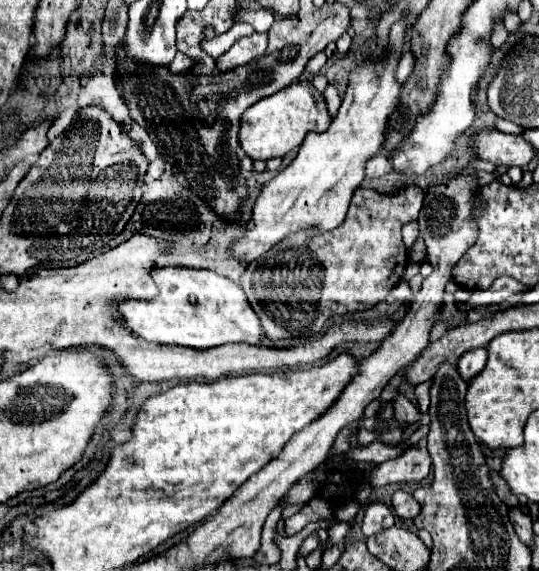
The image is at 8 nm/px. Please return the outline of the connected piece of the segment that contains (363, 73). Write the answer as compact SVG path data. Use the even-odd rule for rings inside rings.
M396 22L390 30L390 50L384 74L376 76L372 62L352 72L340 112L330 128L322 134L308 134L292 164L262 186L262 192L252 210L254 226L242 240L234 242L234 256L244 256L244 260L250 264L290 232L308 226L318 226L322 232L328 232L344 222L352 194L364 180L364 164L368 158L382 150L386 140L386 120L400 104L402 84L396 82L394 72L398 66L398 56L402 54L408 40L410 30L406 28L406 22Z

